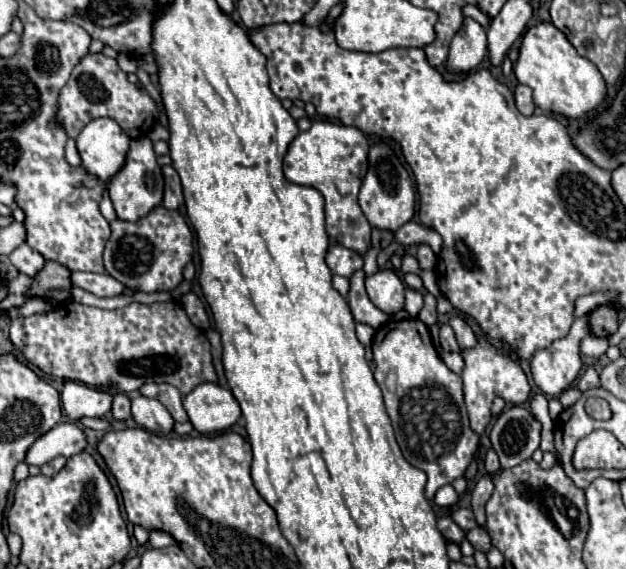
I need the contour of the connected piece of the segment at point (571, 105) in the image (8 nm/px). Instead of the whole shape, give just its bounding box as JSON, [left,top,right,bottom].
[513,21,607,117]

